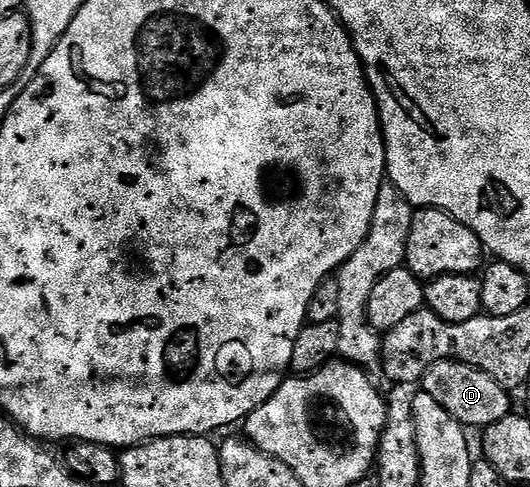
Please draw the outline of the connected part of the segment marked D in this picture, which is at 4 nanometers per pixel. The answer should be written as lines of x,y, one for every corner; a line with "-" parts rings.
435,358
428,364
431,365
423,372
422,391
428,392
467,430
482,430
493,422
501,422
501,418
512,415
512,393
485,370
454,358

